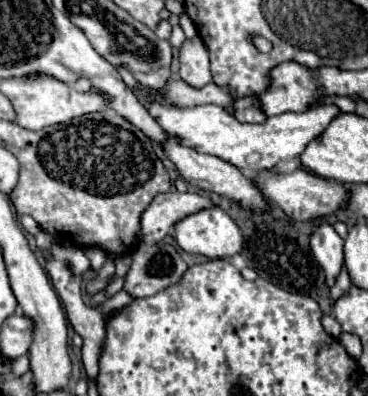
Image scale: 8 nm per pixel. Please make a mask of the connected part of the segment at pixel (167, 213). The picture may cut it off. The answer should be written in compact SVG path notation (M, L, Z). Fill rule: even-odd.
M176 189L158 193L154 201L144 209L136 237L140 243L158 243L170 233L176 221L208 205L212 205L212 201L196 193L180 193Z

